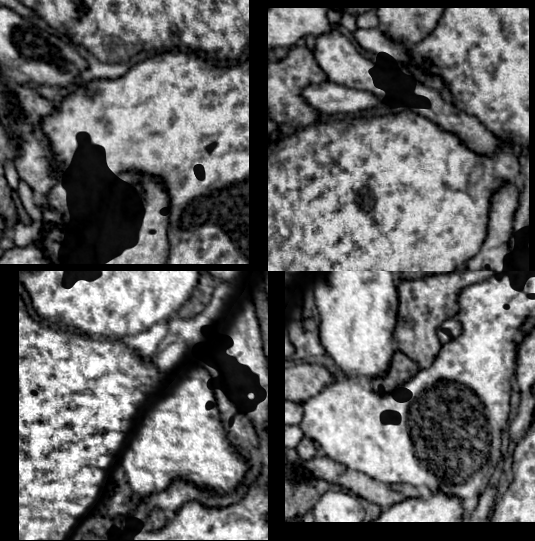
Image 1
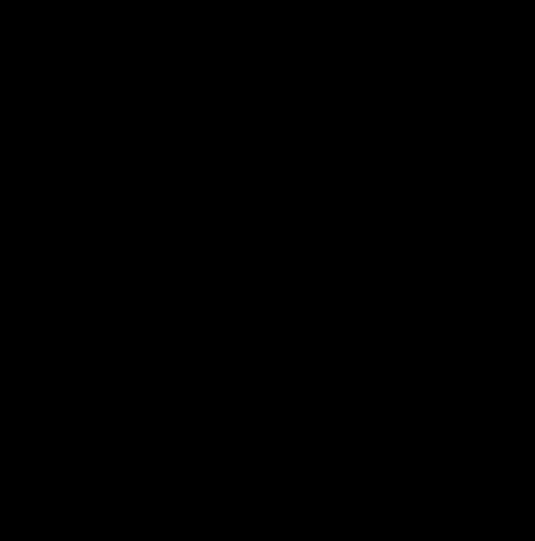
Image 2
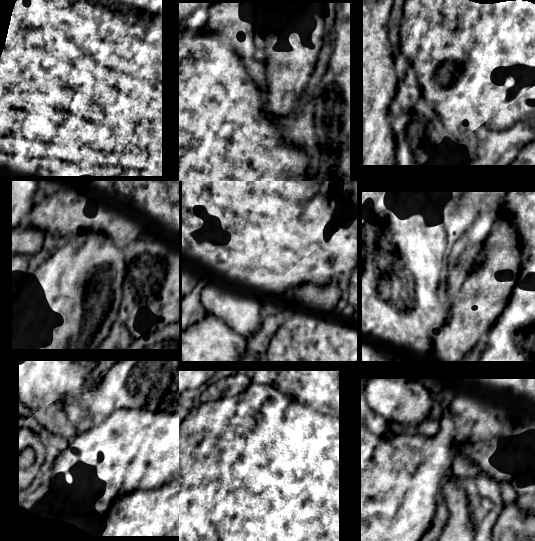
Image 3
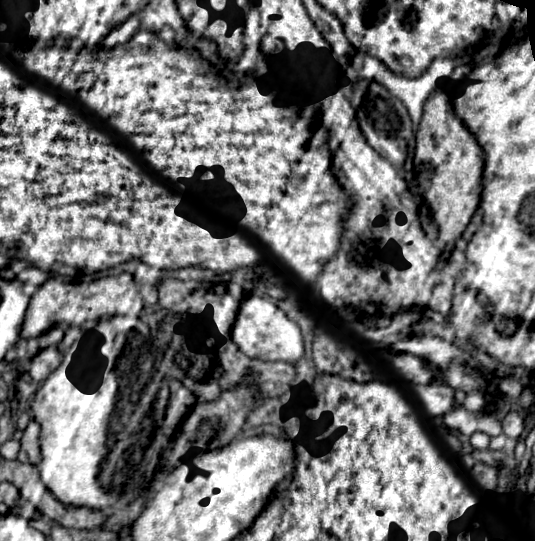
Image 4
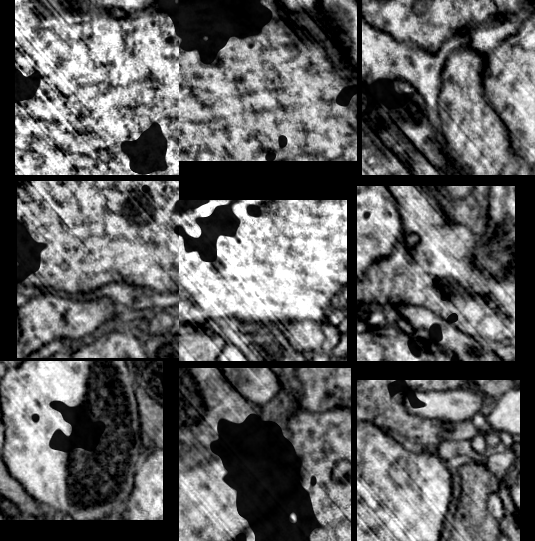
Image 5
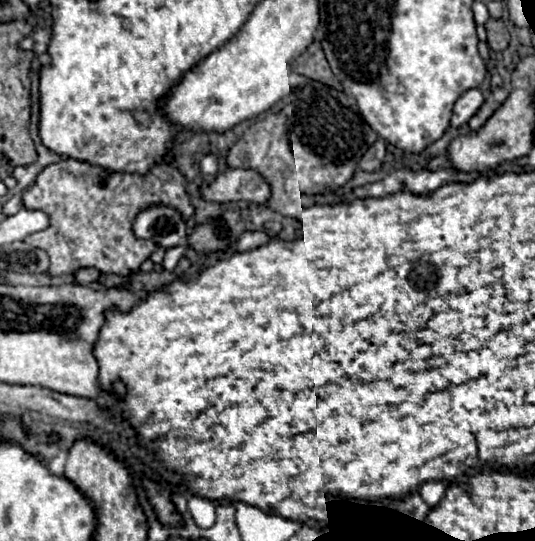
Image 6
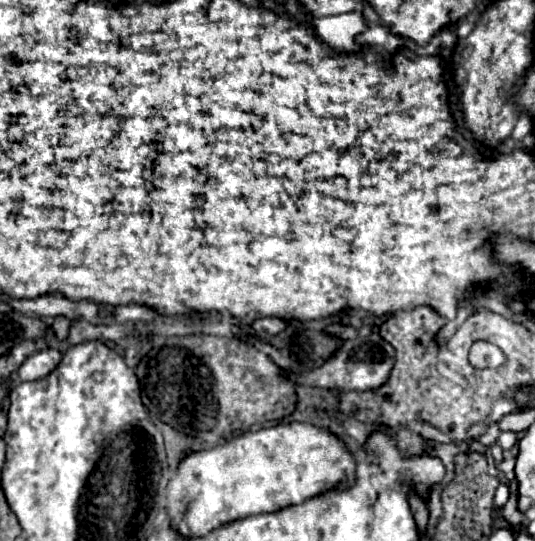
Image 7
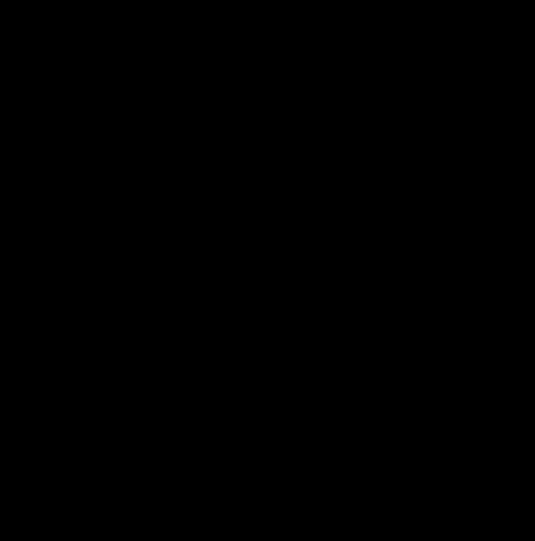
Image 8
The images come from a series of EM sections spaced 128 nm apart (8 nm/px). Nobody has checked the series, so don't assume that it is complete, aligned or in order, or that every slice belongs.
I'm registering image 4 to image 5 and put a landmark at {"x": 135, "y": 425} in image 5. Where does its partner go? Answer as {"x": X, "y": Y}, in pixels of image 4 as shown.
{"x": 172, "y": 425}

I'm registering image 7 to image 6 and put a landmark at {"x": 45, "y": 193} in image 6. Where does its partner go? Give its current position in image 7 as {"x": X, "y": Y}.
{"x": 464, "y": 414}

